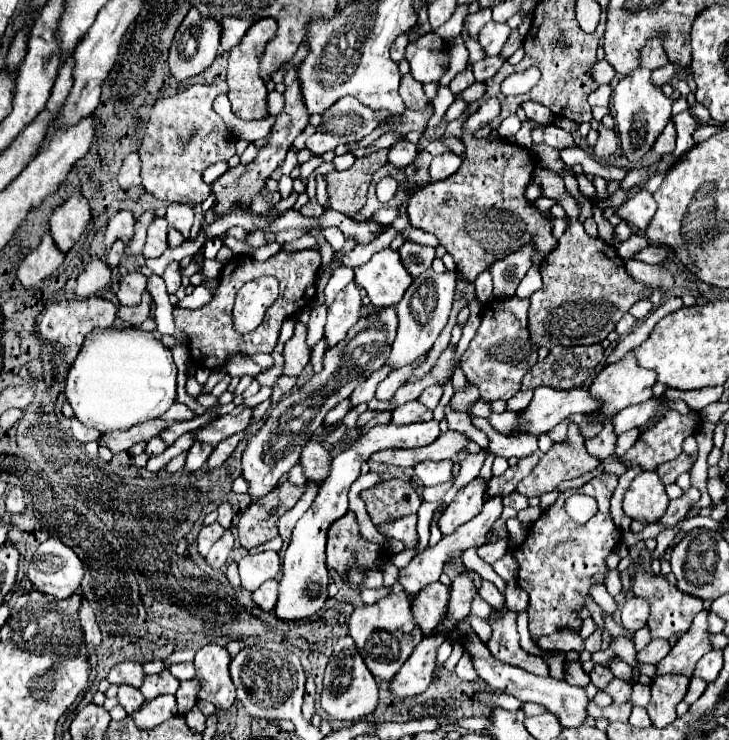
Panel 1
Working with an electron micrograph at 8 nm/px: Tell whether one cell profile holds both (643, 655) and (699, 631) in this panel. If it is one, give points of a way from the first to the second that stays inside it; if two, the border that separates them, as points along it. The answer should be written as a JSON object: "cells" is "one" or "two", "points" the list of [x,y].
{"cells":"two","points":[[655,666],[662,659],[664,659],[666,655],[668,655],[671,647]]}

